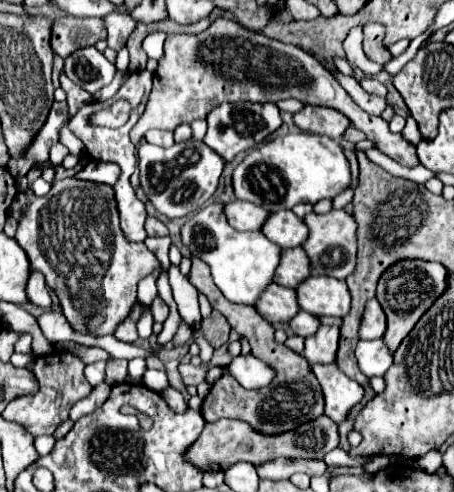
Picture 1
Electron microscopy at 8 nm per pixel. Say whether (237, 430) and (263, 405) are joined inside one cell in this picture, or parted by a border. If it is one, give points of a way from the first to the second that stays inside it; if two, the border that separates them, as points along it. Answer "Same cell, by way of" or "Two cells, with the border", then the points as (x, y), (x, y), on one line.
Two cells, with the border (207, 423), (214, 423), (222, 418), (242, 420), (242, 422), (249, 424), (256, 432), (261, 432), (268, 436), (277, 436), (295, 429)

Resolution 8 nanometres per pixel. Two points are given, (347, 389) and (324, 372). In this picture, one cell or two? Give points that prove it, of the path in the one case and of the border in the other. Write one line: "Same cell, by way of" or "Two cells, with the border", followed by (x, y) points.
Same cell, by way of (333, 383)

